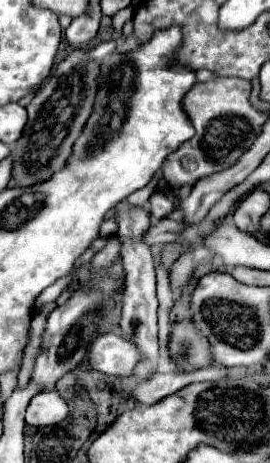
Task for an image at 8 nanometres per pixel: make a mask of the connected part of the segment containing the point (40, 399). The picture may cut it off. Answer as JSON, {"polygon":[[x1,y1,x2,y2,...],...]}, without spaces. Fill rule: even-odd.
{"polygon":[[42,391,32,397,26,409,26,425,32,427,50,427,58,425,70,413,68,403,60,397,58,391]]}

